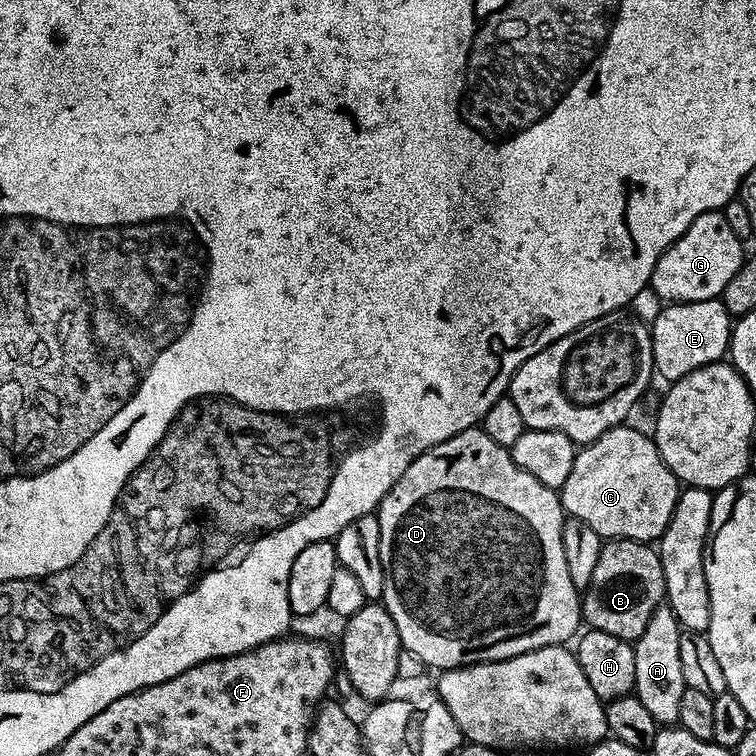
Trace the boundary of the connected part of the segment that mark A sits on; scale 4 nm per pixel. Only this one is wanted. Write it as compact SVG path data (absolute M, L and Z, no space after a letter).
M661 606L650 614L646 630L634 642L634 694L654 714L657 725L672 726L678 718L678 701L686 687L682 678L682 650L680 633L682 629L671 608Z

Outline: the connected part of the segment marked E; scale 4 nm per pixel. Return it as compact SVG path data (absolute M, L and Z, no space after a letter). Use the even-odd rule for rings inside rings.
M723 299L699 300L689 304L669 303L661 307L658 318L651 321L652 366L657 377L664 382L680 380L690 370L725 359L732 339L734 320L729 316Z

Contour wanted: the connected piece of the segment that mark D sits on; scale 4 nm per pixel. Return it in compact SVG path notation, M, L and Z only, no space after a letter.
M483 427L462 430L454 434L454 438L446 438L446 442L438 442L438 446L414 458L414 462L410 462L402 478L398 478L398 482L394 482L392 489L380 499L380 507L374 514L378 518L380 531L378 554L382 554L384 575L382 603L390 618L394 618L394 626L398 626L401 649L416 655L429 669L467 668L474 664L514 658L518 654L526 654L530 650L546 646L555 644L564 646L569 643L568 639L571 641L581 631L582 596L574 586L574 582L570 582L570 570L566 566L566 550L562 546L566 513L564 507L560 505L559 491L550 486L542 486L538 478L526 474L526 470L522 470L514 462L511 451L498 446L494 438L485 434Z

